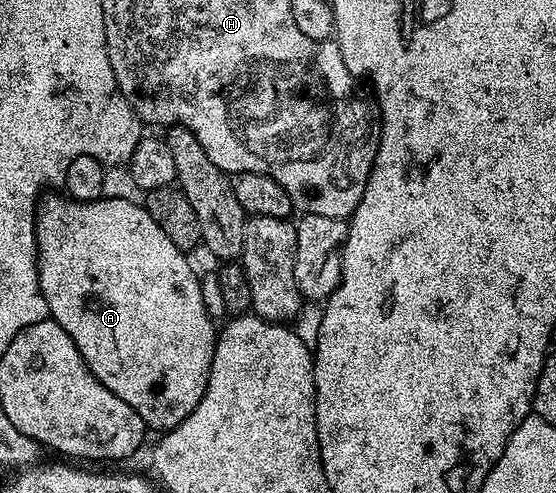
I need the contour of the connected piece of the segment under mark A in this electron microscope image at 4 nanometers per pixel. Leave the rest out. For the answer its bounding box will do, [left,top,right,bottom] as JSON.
[35,193,218,433]

